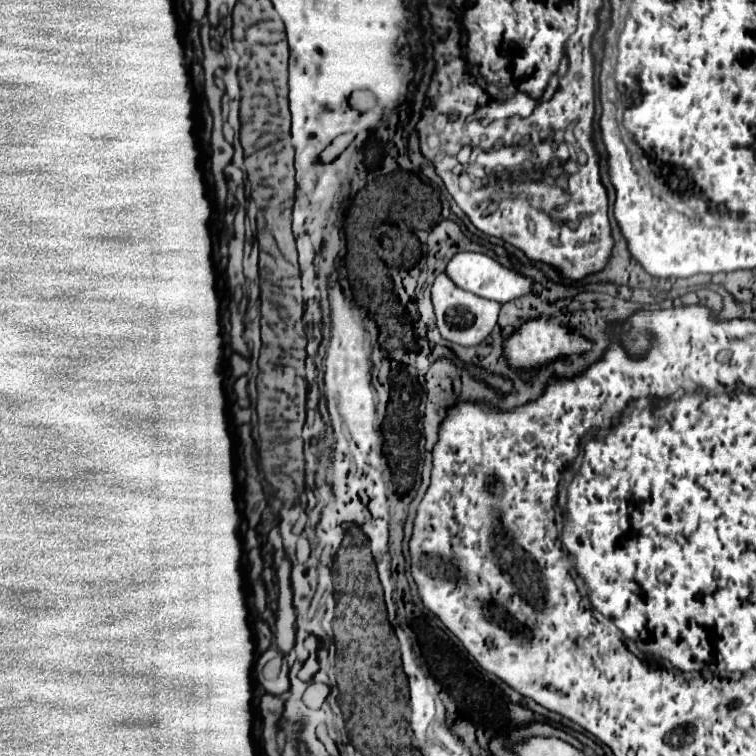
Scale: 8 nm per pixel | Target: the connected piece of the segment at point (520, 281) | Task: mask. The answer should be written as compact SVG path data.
M459 252L453 258L447 264L447 274L451 276L451 280L455 280L455 284L459 284L459 288L463 288L467 292L473 292L477 296L497 300L497 302L511 302L511 300L517 300L517 298L533 292L533 286L535 286L533 278L523 276L521 272L515 272L511 268L505 268L503 264L499 264L495 258L491 258L487 254Z

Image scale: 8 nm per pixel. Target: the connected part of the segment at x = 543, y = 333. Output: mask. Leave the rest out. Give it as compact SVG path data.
M527 320L525 324L519 326L519 330L505 342L505 358L509 360L513 370L521 368L537 368L561 354L577 354L591 348L591 344L575 334L569 334L565 328L553 324L553 322L543 322L543 320Z

